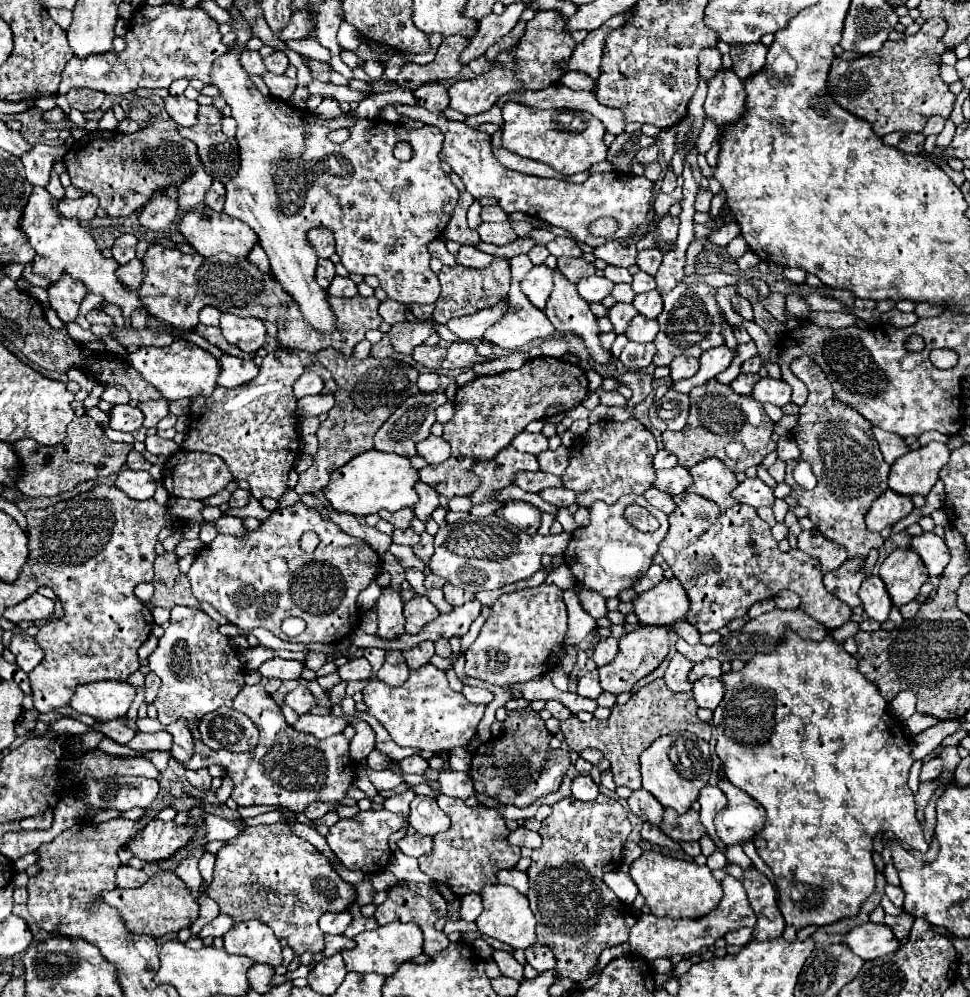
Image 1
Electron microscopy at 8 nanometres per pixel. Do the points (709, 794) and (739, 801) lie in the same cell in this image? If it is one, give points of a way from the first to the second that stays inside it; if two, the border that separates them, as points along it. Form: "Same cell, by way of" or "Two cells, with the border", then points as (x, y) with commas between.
Two cells, with the border (718, 786), (726, 795), (727, 806), (720, 810), (714, 818), (715, 831), (717, 839), (720, 839), (721, 843), (724, 843), (725, 847), (727, 847)

